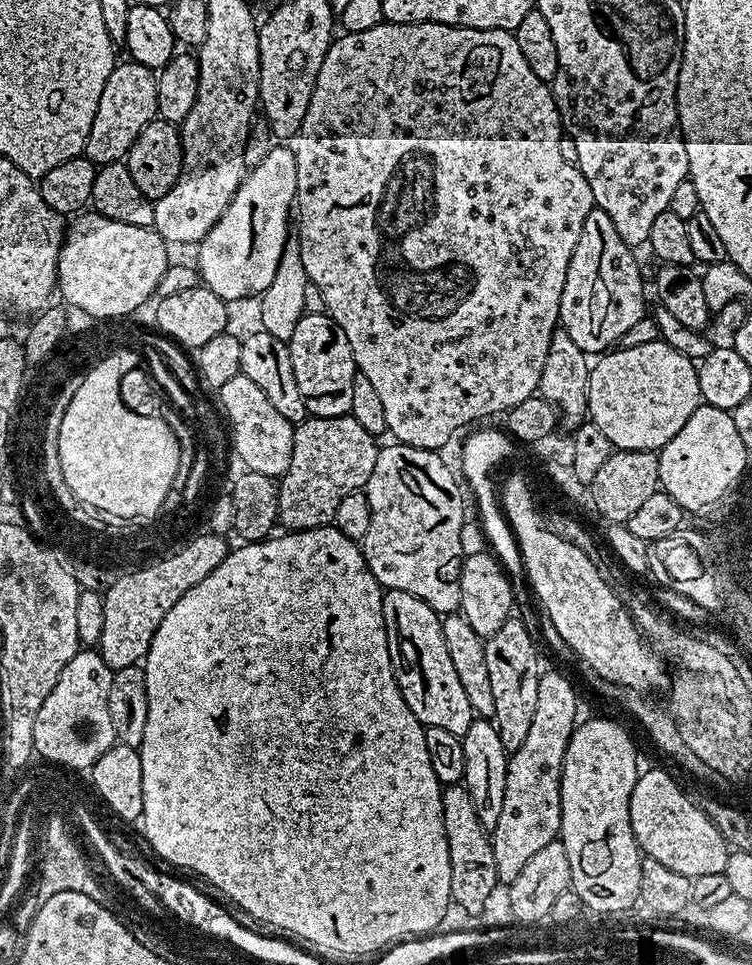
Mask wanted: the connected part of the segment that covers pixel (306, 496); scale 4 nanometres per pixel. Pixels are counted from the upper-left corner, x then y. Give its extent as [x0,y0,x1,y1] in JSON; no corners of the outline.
[279,415,378,532]

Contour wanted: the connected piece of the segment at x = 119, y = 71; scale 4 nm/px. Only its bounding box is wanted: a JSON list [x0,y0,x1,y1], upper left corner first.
[82,59,157,166]

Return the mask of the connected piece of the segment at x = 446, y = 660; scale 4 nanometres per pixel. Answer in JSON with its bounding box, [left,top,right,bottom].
[382,588,474,737]

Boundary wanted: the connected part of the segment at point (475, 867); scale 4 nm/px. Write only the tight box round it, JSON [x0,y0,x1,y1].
[442,783,501,914]

